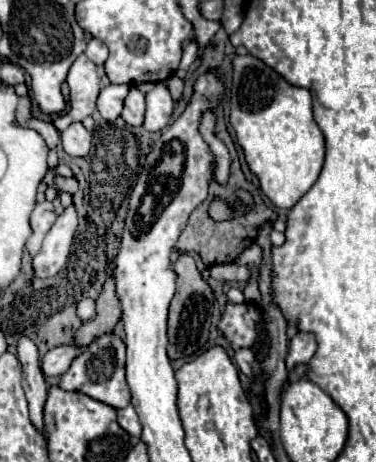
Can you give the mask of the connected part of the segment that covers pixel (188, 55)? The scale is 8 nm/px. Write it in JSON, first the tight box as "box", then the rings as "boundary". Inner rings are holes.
{"box":[181,41,197,75],"boundary":[[[191,41],[191,43],[183,49],[183,59],[181,59],[181,65],[185,65],[185,75],[187,75],[189,67],[191,67],[191,63],[193,63],[195,59],[197,59],[197,43]]]}

